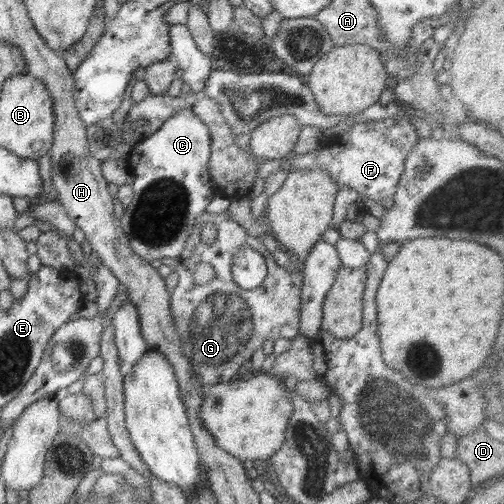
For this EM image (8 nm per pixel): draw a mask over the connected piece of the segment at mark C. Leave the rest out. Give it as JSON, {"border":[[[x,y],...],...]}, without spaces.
{"border":[[[184,108],[168,118],[163,126],[146,139],[139,140],[127,157],[127,162],[134,176],[133,199],[125,208],[120,219],[124,234],[128,235],[130,246],[144,260],[162,260],[162,258],[178,258],[185,250],[191,229],[196,218],[207,211],[208,203],[216,195],[211,185],[209,159],[211,156],[211,137],[198,116],[191,108]]]}

